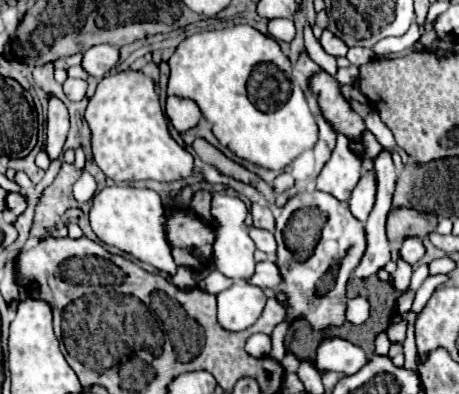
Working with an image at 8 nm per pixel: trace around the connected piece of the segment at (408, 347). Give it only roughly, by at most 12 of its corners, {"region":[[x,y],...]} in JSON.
{"region":[[408,312],[406,339],[403,343],[404,367],[416,370],[414,312]]}

